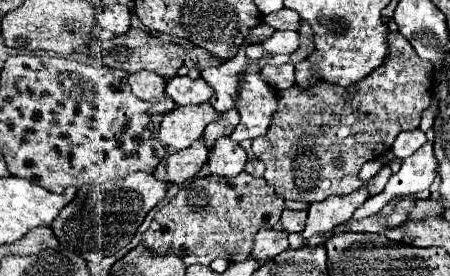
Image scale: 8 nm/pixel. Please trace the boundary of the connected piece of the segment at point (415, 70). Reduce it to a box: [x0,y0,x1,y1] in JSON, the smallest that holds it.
[252,31,434,203]

